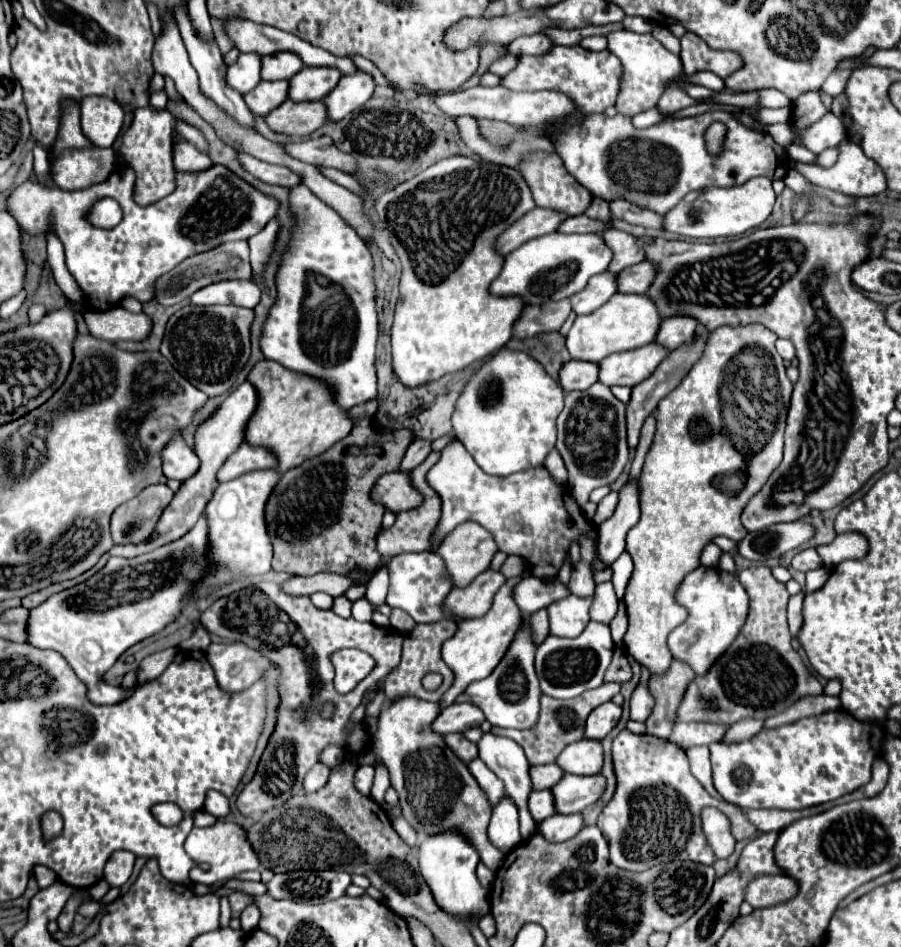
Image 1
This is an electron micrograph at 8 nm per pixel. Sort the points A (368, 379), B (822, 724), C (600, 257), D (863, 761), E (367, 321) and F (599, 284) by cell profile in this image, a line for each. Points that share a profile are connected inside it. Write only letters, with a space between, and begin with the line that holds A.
A E
B D
C
F

